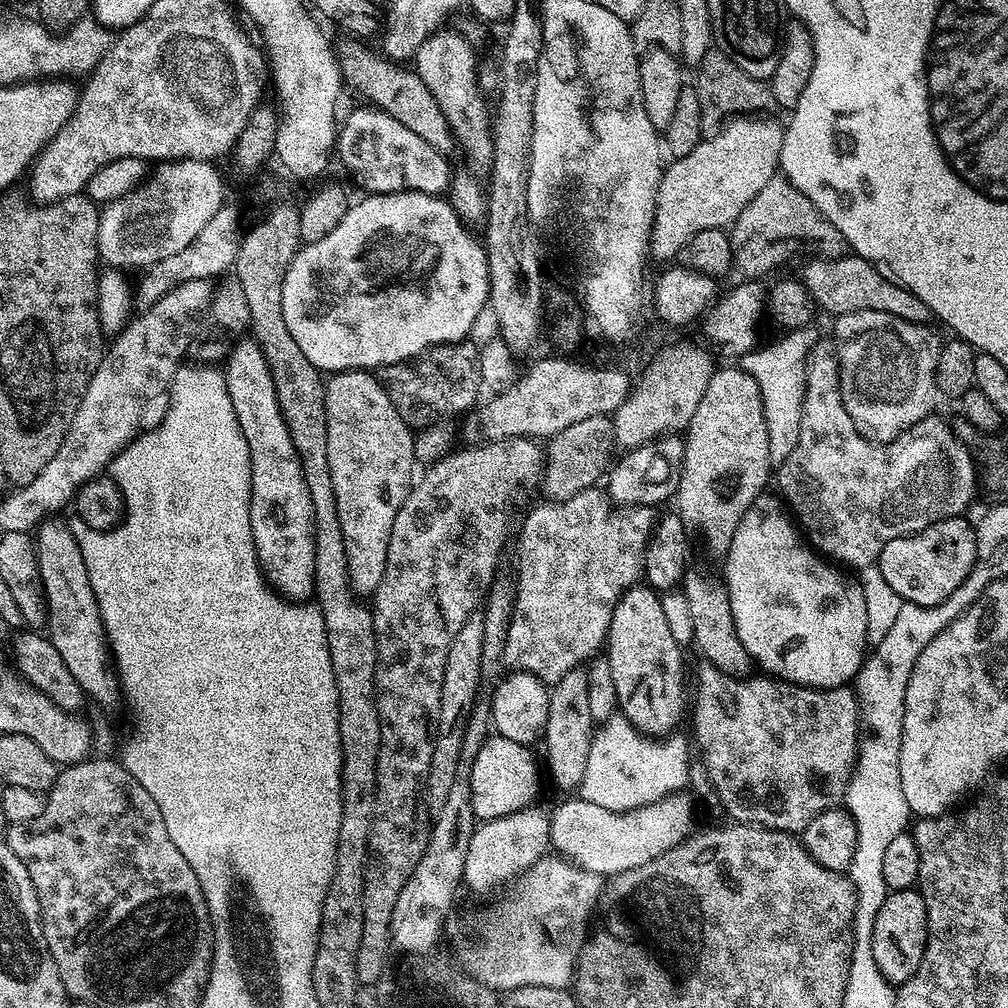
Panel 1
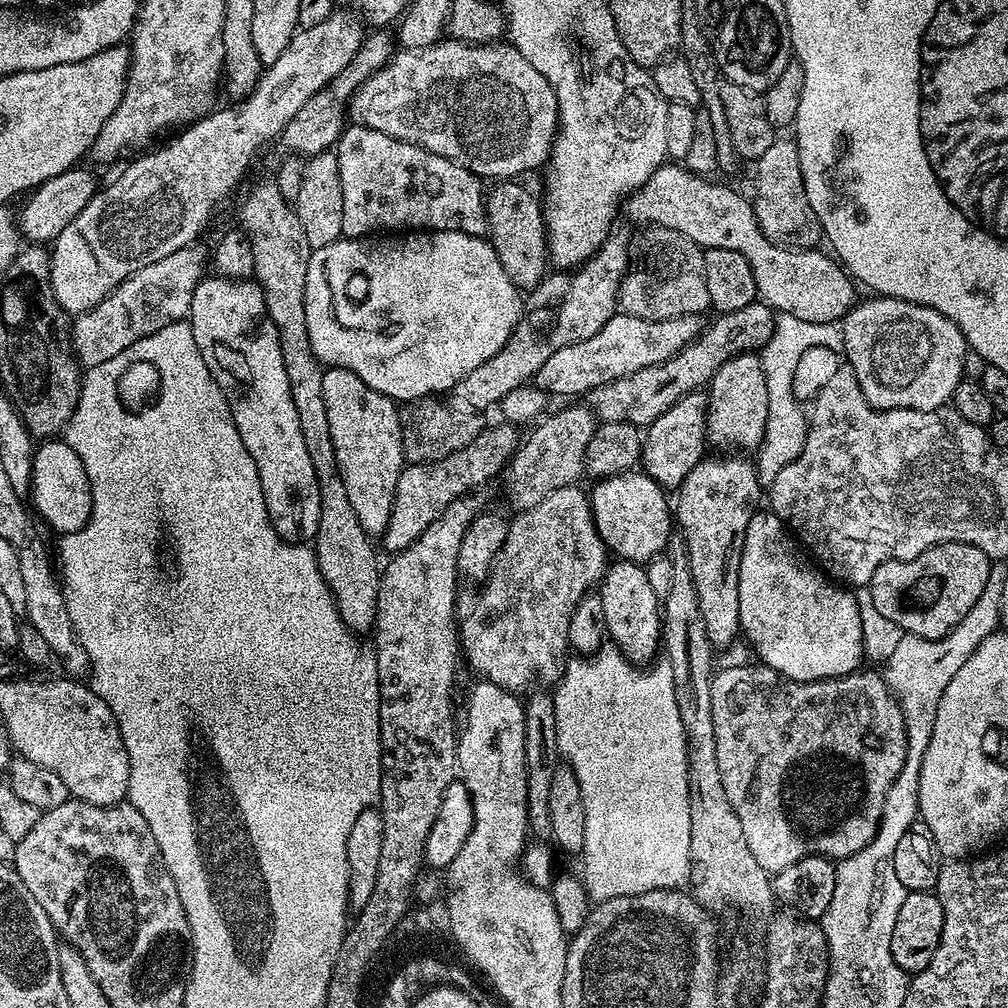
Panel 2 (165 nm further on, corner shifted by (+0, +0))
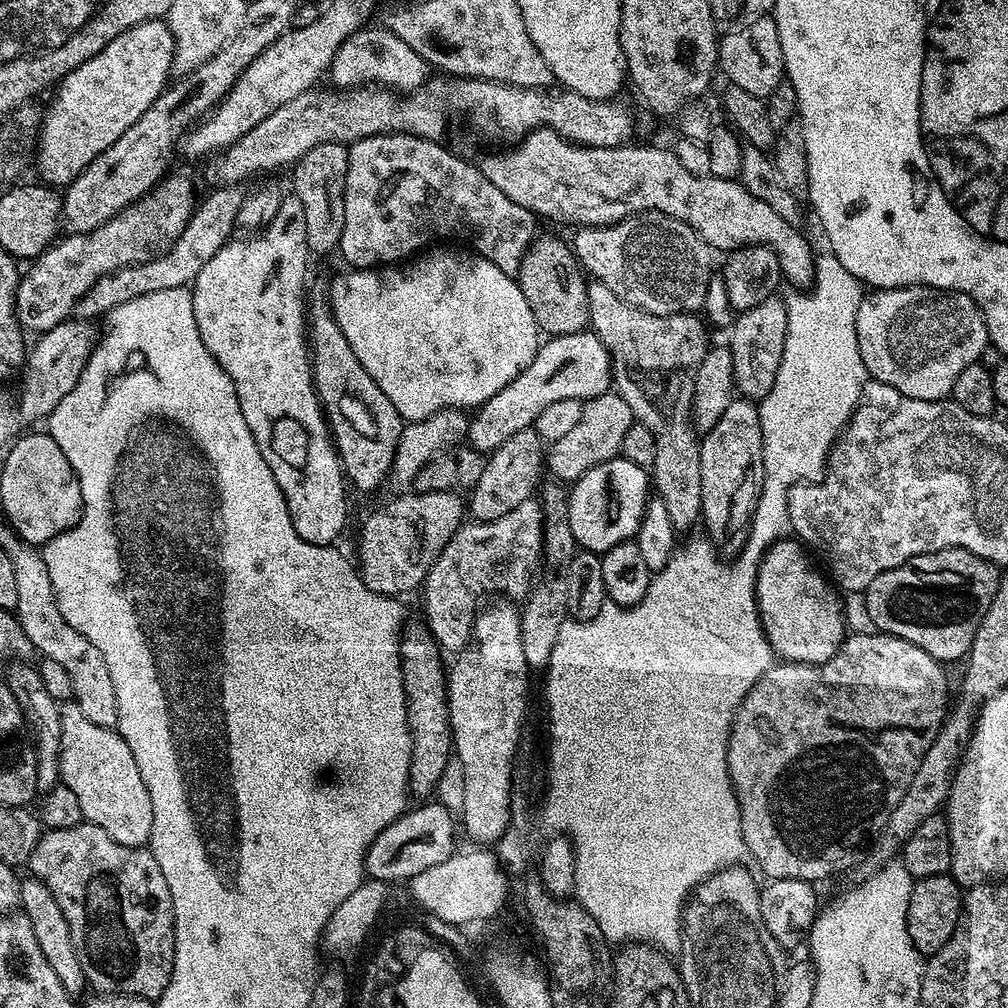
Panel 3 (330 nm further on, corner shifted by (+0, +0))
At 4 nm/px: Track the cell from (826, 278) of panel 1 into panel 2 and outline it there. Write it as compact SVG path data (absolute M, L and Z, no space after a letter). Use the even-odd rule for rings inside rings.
M666 162L626 201L626 212L632 220L638 220L643 226L659 226L678 230L686 234L701 248L721 248L722 250L738 250L746 262L750 262L750 270L754 270L756 295L769 308L785 316L802 318L805 326L843 321L844 315L858 303L857 285L848 275L843 264L833 258L827 251L820 252L816 248L789 248L783 244L766 238L756 220L756 211L752 208L749 197L739 196L732 188L724 184L711 184L711 179L705 178L680 162Z

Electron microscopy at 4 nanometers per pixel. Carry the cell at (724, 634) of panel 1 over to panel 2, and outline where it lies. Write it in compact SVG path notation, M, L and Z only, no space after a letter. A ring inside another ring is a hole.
M712 455L700 460L681 482L676 500L674 496L674 520L690 558L690 574L694 574L694 590L698 590L698 610L702 610L704 629L713 649L724 650L735 645L741 635L738 570L746 526L750 526L750 518L758 511L756 503L760 500L762 480L757 465L743 460L740 457L743 455Z

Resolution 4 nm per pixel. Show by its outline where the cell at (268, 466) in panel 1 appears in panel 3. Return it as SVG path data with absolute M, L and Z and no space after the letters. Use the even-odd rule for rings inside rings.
M285 195L276 219L271 220L263 231L253 236L256 237L253 240L246 241L245 244L237 244L238 240L234 238L229 240L227 244L222 246L222 250L218 254L214 254L214 258L210 262L206 262L204 269L196 275L194 303L196 305L198 334L202 338L206 350L210 350L210 354L219 362L222 370L226 370L230 382L234 382L234 390L238 394L238 406L242 406L243 410L242 418L246 418L246 426L250 426L250 434L254 438L254 442L258 442L258 450L262 450L262 458L268 460L270 474L276 476L278 486L286 498L286 506L290 510L290 522L294 526L294 530L300 532L300 537L303 540L308 540L312 544L328 546L336 542L340 536L340 524L344 524L348 520L348 504L346 501L340 500L340 480L342 484L345 479L344 466L340 462L339 455L337 455L338 449L332 439L332 433L328 431L328 421L325 416L326 413L321 407L320 398L316 394L315 387L310 386L310 352L307 347L300 348L300 302L304 298L303 294L300 293L300 283L308 276L310 253L306 242L306 213L302 211L302 206L296 195Z

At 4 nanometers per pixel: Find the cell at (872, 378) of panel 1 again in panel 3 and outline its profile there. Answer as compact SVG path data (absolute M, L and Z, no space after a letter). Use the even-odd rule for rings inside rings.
M923 284L869 291L858 306L856 333L865 373L871 379L886 382L886 386L894 386L894 390L919 400L951 397L958 374L962 374L966 366L977 363L982 348L990 343L984 315L969 296L961 292L945 292L943 288L926 288Z

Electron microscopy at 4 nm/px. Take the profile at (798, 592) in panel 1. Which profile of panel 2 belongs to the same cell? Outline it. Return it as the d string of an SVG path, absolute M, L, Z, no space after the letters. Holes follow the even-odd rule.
M758 510L752 515L750 526L746 526L742 562L738 570L738 614L743 639L749 640L747 643L753 653L760 652L759 659L767 667L781 672L788 680L802 682L835 679L857 671L861 667L860 660L865 659L863 618L859 612L859 600L848 592L851 591L829 579L805 555L796 537L788 531L788 525L773 512Z

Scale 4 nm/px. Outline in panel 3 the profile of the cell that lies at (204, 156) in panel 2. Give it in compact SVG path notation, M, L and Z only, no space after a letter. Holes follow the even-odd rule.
M165 175L164 179L148 195L137 200L130 207L123 208L118 215L110 218L102 226L89 232L65 235L64 241L61 239L59 242L53 243L48 251L36 257L34 263L29 267L33 268L29 272L23 273L16 291L16 316L29 333L46 333L52 327L69 319L75 313L80 299L108 272L130 267L131 264L145 264L170 250L172 243L180 237L182 230L188 224L188 219L192 216L198 203L198 197L192 193L191 178L172 175Z

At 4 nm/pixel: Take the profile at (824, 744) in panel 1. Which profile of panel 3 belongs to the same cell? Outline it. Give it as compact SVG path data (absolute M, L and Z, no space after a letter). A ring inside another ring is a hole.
M879 630L872 633L858 633L849 635L841 644L840 648L834 654L834 658L830 658L824 664L793 664L791 662L776 662L771 668L766 670L766 674L762 674L762 678L758 678L758 682L754 682L754 686L746 694L744 701L736 710L736 715L732 718L732 728L728 732L728 753L726 754L726 762L728 763L728 773L732 779L732 789L736 792L738 798L738 806L740 807L740 821L742 822L742 834L744 835L744 847L749 857L756 859L756 864L765 872L765 877L781 880L782 878L798 878L809 882L817 882L816 880L824 880L827 876L832 876L835 872L844 872L847 868L852 868L859 862L863 856L867 857L870 852L870 845L873 843L874 837L884 828L884 823L890 818L890 814L894 810L894 806L898 806L898 802L902 802L902 794L906 794L910 782L914 782L914 774L918 770L918 766L922 762L922 758L926 754L926 750L934 742L934 738L938 734L938 730L944 725L946 711L949 707L948 698L948 678L944 674L945 665L939 660L935 660L926 650L922 650L918 646L914 646L910 642L906 642L897 636L889 636Z

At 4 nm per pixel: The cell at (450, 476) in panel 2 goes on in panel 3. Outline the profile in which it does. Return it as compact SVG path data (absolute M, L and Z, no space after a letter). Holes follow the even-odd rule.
M459 491L405 492L405 496L396 496L385 508L378 509L360 532L358 575L379 596L400 598L403 592L417 591L437 554L466 520L466 500Z

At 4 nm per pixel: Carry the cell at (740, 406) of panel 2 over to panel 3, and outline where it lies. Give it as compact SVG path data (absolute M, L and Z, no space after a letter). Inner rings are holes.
M774 294L766 298L766 302L758 302L750 310L739 313L730 325L732 341L730 347L734 358L734 382L736 392L743 399L759 402L774 386L774 378L778 378L778 366L782 362L782 350L786 346L786 334L788 333L788 305L783 299L779 300L779 295Z

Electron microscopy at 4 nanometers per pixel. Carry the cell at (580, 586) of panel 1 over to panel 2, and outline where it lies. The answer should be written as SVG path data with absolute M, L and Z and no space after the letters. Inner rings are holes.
M580 486L554 490L554 494L542 498L538 506L525 508L517 516L520 517L508 525L506 542L502 542L502 550L496 552L492 572L479 589L480 597L472 613L459 621L458 644L483 679L502 686L508 692L520 694L531 689L535 680L540 683L537 685L552 686L563 676L570 652L570 616L581 598L589 595L604 579L610 553L592 521L589 497Z

